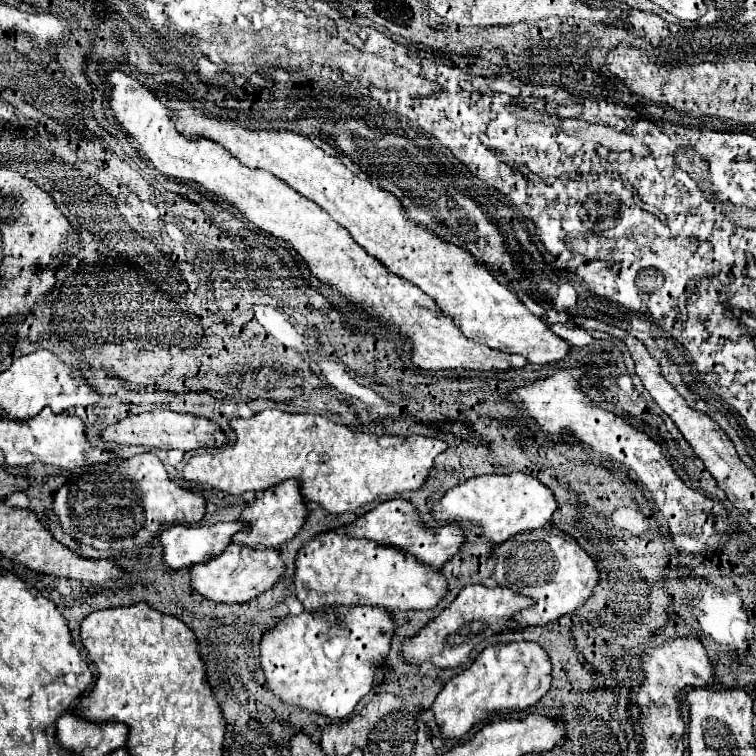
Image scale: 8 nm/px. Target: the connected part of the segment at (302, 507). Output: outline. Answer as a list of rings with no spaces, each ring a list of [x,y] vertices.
[[[284,480],[274,488],[264,490],[254,502],[252,506],[248,506],[242,512],[240,522],[244,522],[244,544],[246,546],[282,546],[284,542],[292,540],[298,530],[304,526],[308,516],[308,508],[306,502],[300,494],[300,482],[296,480]]]

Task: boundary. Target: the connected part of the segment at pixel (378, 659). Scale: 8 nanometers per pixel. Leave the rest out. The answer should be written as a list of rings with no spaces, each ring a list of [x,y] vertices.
[[[330,606],[318,612],[302,612],[298,616],[282,618],[268,630],[260,642],[262,670],[268,688],[286,704],[318,712],[332,720],[346,720],[356,704],[374,688],[374,672],[384,664],[394,634],[392,614],[378,606]]]

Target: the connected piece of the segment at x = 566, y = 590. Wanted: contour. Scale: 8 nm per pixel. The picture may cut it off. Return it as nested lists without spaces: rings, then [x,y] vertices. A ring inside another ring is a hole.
[[[540,528],[516,534],[512,540],[496,546],[496,570],[492,578],[498,586],[512,588],[514,592],[536,600],[534,606],[514,616],[516,626],[544,626],[578,610],[592,596],[600,572],[594,560],[578,546],[576,538],[556,528]]]

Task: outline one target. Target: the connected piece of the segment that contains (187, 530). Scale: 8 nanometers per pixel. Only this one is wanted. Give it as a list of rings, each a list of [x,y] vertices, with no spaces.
[[[220,522],[210,526],[170,526],[162,532],[164,562],[170,568],[208,562],[232,542],[232,536],[238,530],[238,522]]]

